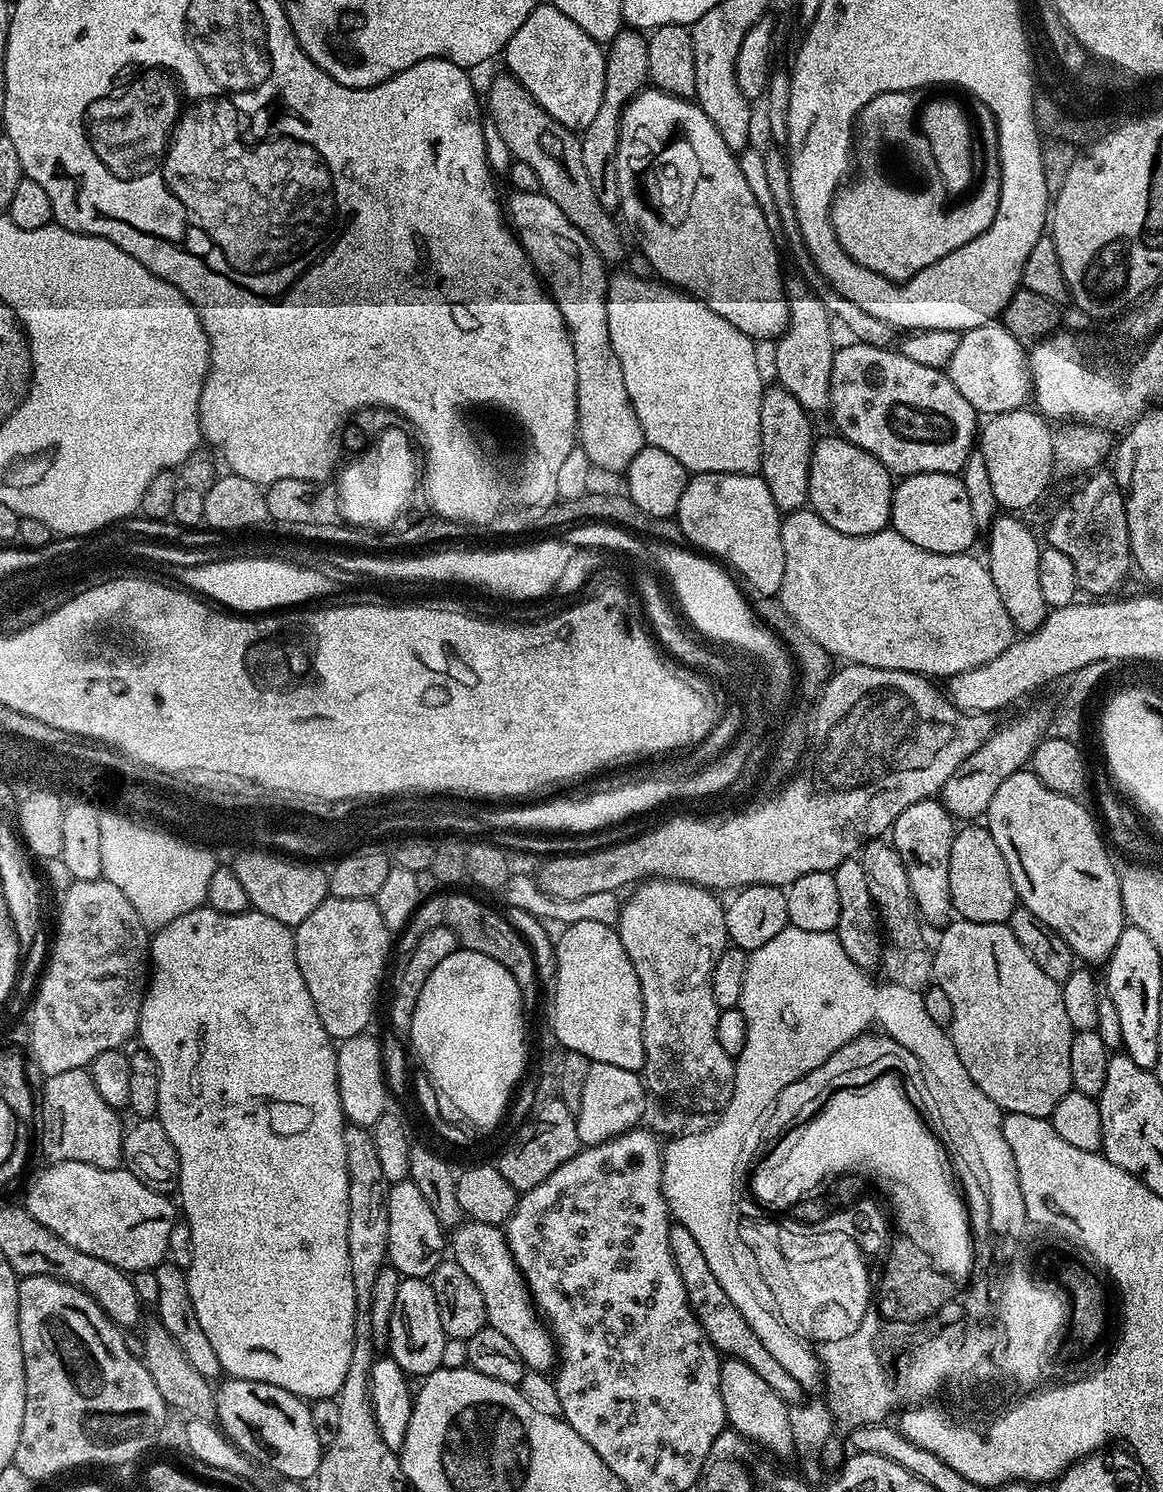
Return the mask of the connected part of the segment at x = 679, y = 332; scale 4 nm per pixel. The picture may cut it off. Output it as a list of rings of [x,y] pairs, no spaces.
[[[624,272],[613,275],[608,282],[610,340],[622,364],[626,390],[638,414],[645,441],[651,447],[666,450],[666,454],[678,458],[678,462],[682,462],[682,466],[692,474],[759,473],[762,468],[760,411],[766,381],[760,377],[757,345],[752,337],[742,334],[738,326],[726,322],[726,318],[722,318],[722,314],[714,311],[703,299],[667,283],[659,283],[643,280],[640,276],[627,276]]]

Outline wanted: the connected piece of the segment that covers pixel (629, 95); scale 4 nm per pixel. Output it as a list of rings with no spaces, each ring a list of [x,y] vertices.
[[[621,30],[606,48],[604,62],[604,93],[602,106],[598,114],[594,114],[594,122],[590,122],[582,130],[580,149],[582,150],[582,166],[586,166],[586,178],[590,178],[590,186],[594,186],[594,194],[598,194],[599,204],[606,210],[619,207],[620,187],[616,173],[616,155],[620,149],[620,130],[622,113],[639,92],[644,91],[649,83],[648,42],[645,33]]]

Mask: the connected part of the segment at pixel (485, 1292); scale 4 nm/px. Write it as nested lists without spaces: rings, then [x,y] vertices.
[[[465,1222],[451,1233],[450,1256],[458,1266],[462,1266],[462,1270],[466,1270],[466,1274],[470,1274],[474,1286],[482,1290],[482,1302],[486,1302],[488,1315],[487,1327],[499,1330],[514,1345],[525,1369],[551,1373],[556,1352],[558,1360],[558,1344],[549,1325],[542,1319],[532,1293],[528,1291],[528,1283],[516,1265],[505,1229],[495,1224]]]

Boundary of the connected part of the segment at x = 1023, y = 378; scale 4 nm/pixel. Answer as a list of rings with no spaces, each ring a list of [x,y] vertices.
[[[1000,322],[983,324],[961,335],[958,350],[954,352],[954,358],[948,363],[946,371],[954,386],[958,386],[958,394],[962,394],[962,398],[966,398],[970,406],[974,406],[977,414],[1009,412],[1015,408],[1023,408],[1029,403],[1028,395],[1033,395],[1034,392],[1034,377],[1030,371],[1029,353],[1026,348],[1024,352],[1020,343],[1021,337],[1010,334]]]

